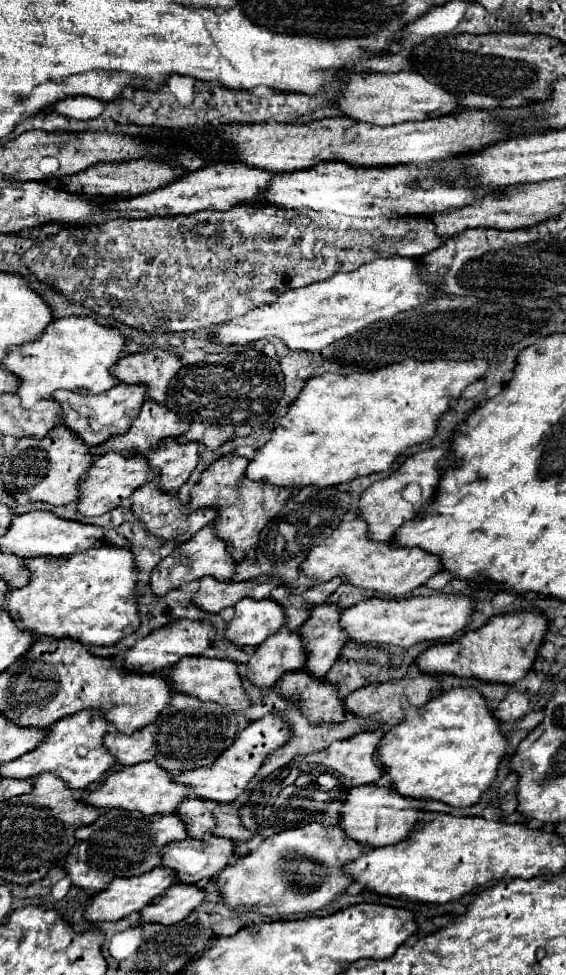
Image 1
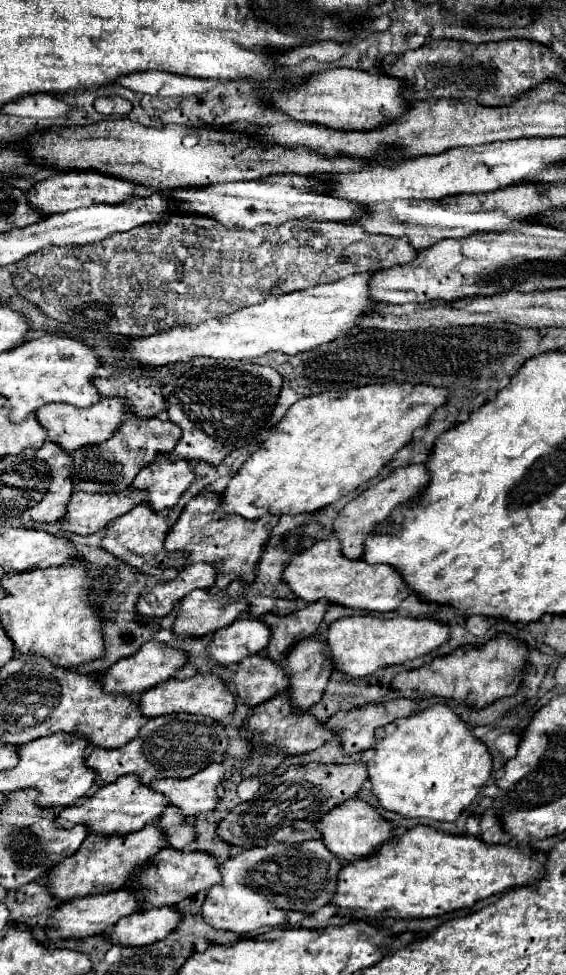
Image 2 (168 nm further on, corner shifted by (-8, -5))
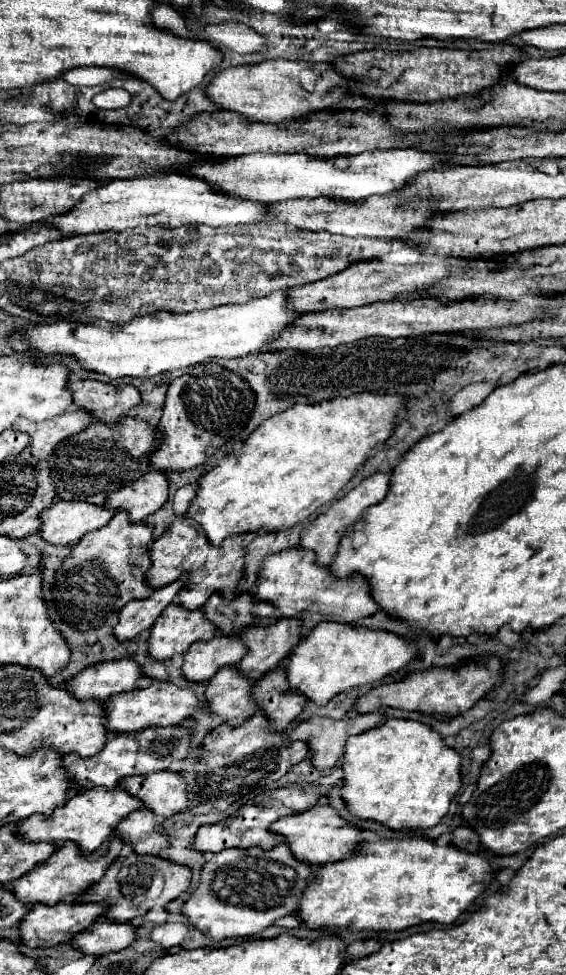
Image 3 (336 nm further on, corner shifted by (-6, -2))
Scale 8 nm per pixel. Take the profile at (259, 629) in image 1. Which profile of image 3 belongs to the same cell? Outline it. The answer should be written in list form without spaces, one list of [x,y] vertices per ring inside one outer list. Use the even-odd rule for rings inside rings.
[[[217,633],[211,641],[197,641],[185,653],[183,675],[189,681],[209,681],[217,669],[237,665],[247,653],[247,645],[237,635]]]

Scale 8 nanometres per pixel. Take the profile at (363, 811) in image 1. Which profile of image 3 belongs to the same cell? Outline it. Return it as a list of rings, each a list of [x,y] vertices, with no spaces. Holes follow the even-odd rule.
[[[315,805],[313,809],[307,809],[303,813],[283,817],[271,825],[271,831],[285,835],[295,857],[299,857],[301,861],[309,861],[313,865],[325,865],[351,857],[359,849],[361,833],[357,825],[351,825],[347,819],[343,819],[331,805]]]

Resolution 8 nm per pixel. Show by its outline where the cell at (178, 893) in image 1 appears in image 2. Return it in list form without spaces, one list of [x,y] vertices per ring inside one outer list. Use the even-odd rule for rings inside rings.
[[[171,906],[139,910],[121,918],[107,938],[117,946],[149,946],[171,934],[179,922],[181,914]]]

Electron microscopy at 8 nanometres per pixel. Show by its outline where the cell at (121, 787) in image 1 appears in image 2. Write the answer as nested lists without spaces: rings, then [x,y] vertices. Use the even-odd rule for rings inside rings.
[[[121,776],[113,784],[101,786],[95,794],[81,798],[69,808],[63,808],[59,816],[55,818],[55,824],[59,828],[73,828],[77,824],[83,824],[89,832],[97,832],[103,836],[111,834],[129,834],[135,830],[141,830],[147,824],[155,824],[155,820],[165,810],[167,800],[165,796],[153,792],[145,784],[139,782],[137,776]]]

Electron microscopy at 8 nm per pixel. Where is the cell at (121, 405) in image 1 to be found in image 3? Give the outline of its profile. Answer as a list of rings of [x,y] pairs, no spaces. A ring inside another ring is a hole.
[[[73,409],[73,411],[65,411],[59,417],[53,417],[49,421],[29,421],[25,417],[19,417],[19,421],[15,421],[13,429],[17,431],[27,431],[31,435],[31,453],[37,459],[47,459],[53,449],[67,437],[81,433],[83,429],[87,429],[87,425],[95,421],[95,417],[85,411],[85,409]]]

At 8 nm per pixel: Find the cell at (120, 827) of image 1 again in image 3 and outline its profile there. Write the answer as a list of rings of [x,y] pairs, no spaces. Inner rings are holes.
[[[117,835],[111,837],[109,847],[105,851],[105,855],[91,859],[85,857],[81,853],[81,849],[77,845],[73,845],[73,841],[65,841],[47,861],[35,865],[35,869],[31,869],[27,875],[23,875],[21,879],[13,881],[11,891],[15,893],[15,897],[19,897],[19,901],[23,903],[45,903],[45,905],[55,905],[59,901],[71,901],[71,899],[79,899],[85,891],[91,889],[91,885],[95,885],[97,881],[101,881],[101,877],[105,875],[105,871],[109,869],[111,861],[115,861],[123,849],[125,841],[119,839]]]

